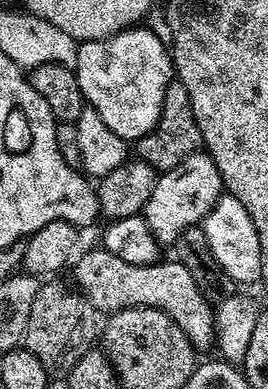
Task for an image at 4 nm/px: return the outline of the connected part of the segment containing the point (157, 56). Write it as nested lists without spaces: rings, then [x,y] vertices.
[[[129,27],[103,40],[82,41],[73,69],[86,103],[101,116],[106,126],[123,140],[140,140],[155,129],[161,118],[161,102],[165,98],[165,90],[173,79],[173,61],[168,45],[149,27]]]

